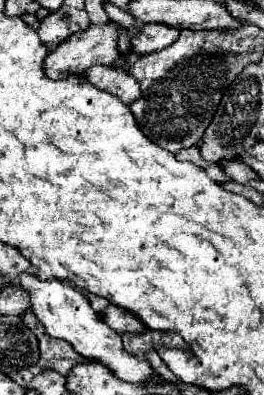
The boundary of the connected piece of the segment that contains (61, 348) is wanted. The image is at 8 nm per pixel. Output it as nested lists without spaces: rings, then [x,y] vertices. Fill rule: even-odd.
[[[26,312],[22,318],[24,318],[24,324],[36,334],[36,338],[40,342],[40,358],[38,358],[40,368],[52,368],[52,370],[60,372],[62,376],[68,376],[68,372],[76,364],[84,362],[84,358],[80,354],[76,354],[68,342],[48,336],[44,326],[38,322],[38,318],[32,312]]]

